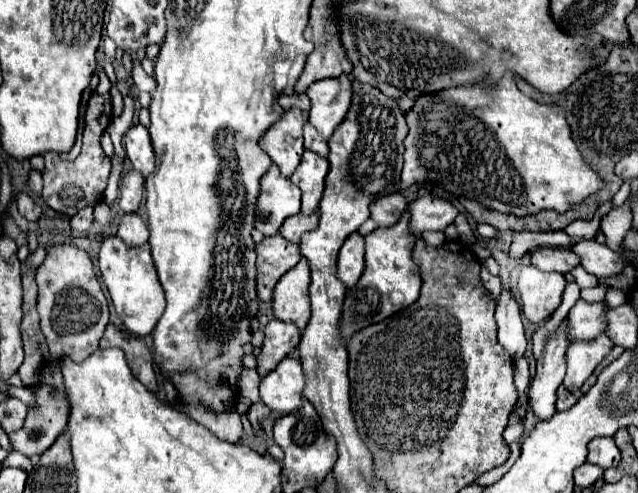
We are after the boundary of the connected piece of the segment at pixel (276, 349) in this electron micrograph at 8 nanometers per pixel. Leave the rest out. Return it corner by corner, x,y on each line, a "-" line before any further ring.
271,320
265,330
265,340
261,346
261,354
257,356
257,364
259,364
259,376
263,378
267,372
271,372
291,350
295,350
295,346
299,344
301,332
295,328
295,324
287,324
281,320

